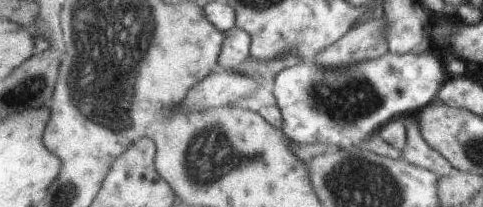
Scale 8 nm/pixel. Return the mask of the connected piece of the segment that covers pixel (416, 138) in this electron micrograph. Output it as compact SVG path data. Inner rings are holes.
M406 115L408 125L407 144L404 151L404 158L415 165L424 167L439 177L450 175L452 173L452 163L445 159L438 150L426 141L421 132L421 122L418 121L418 115Z

